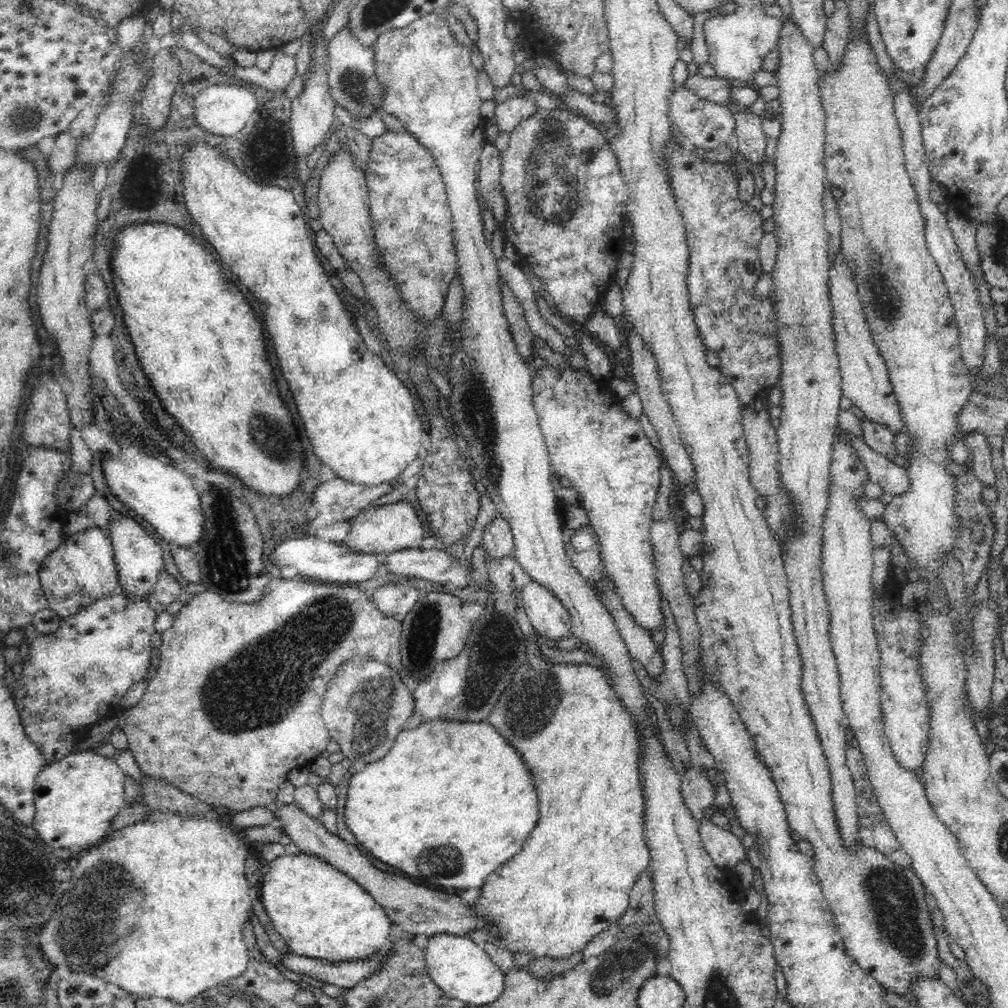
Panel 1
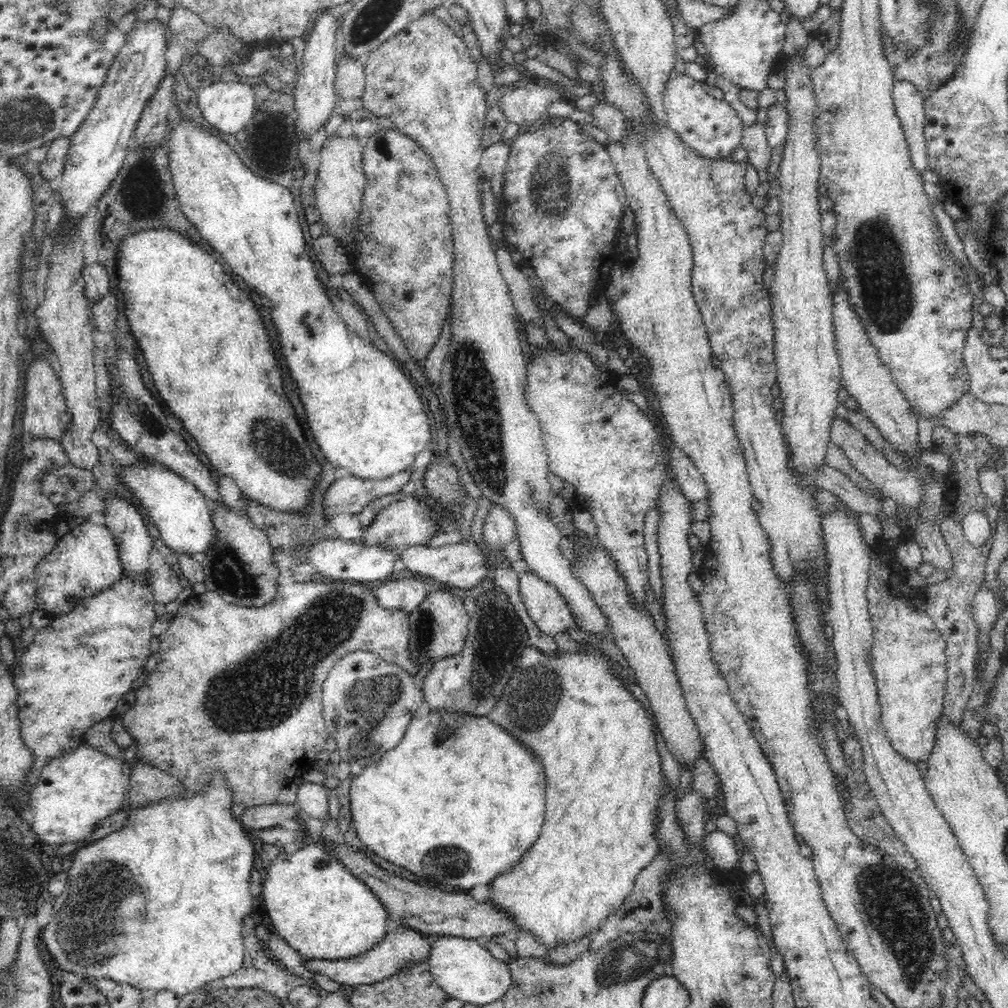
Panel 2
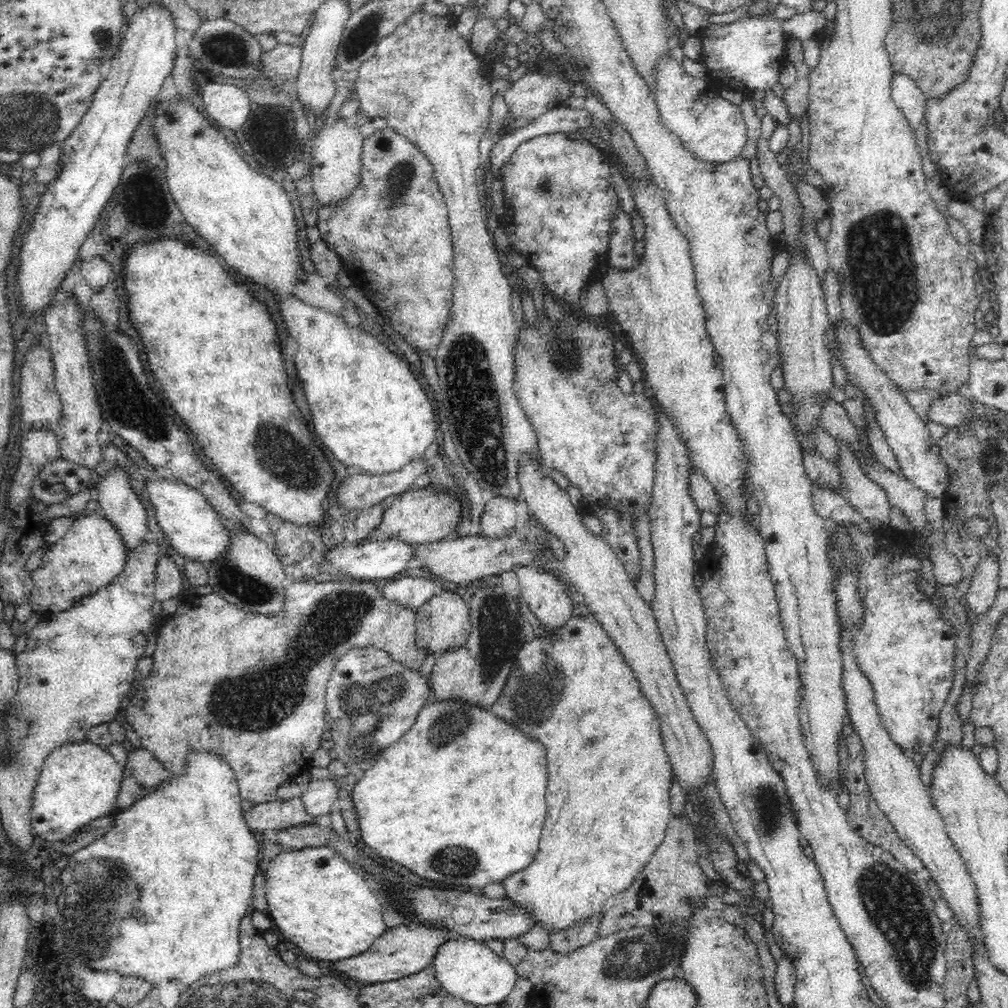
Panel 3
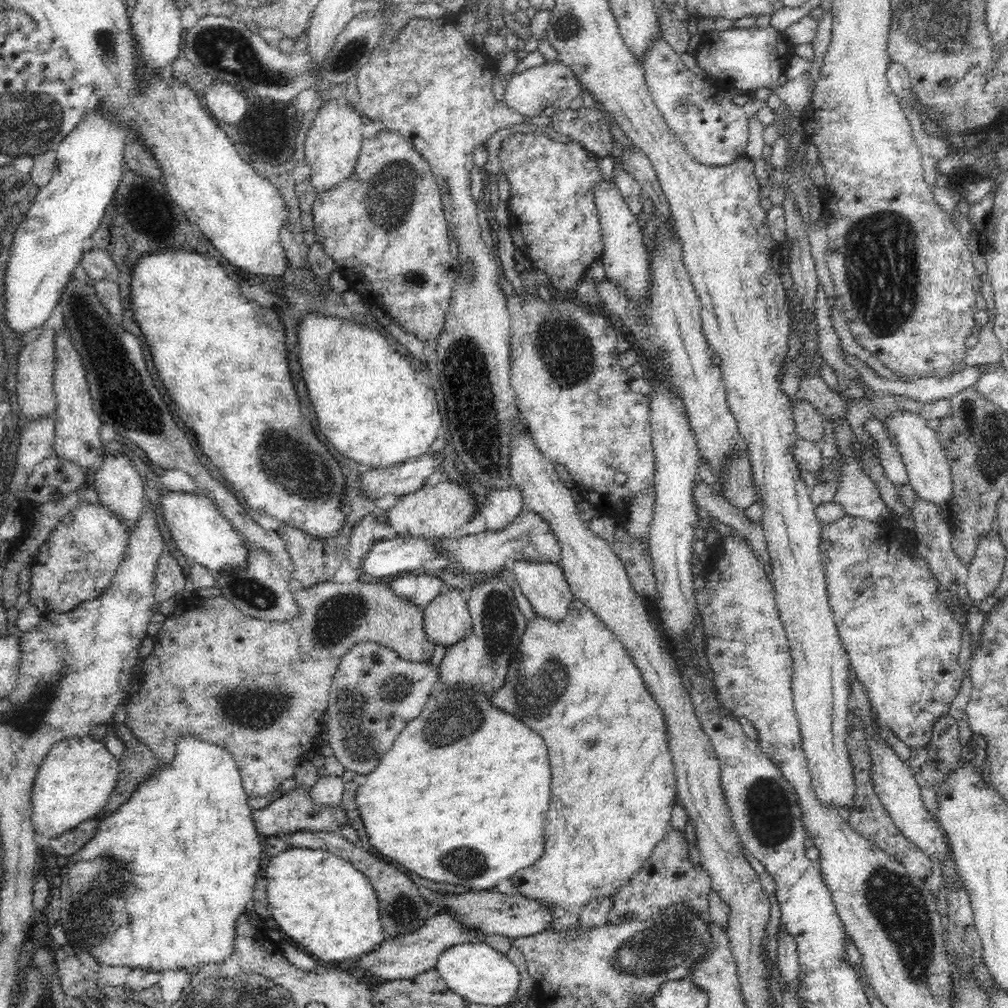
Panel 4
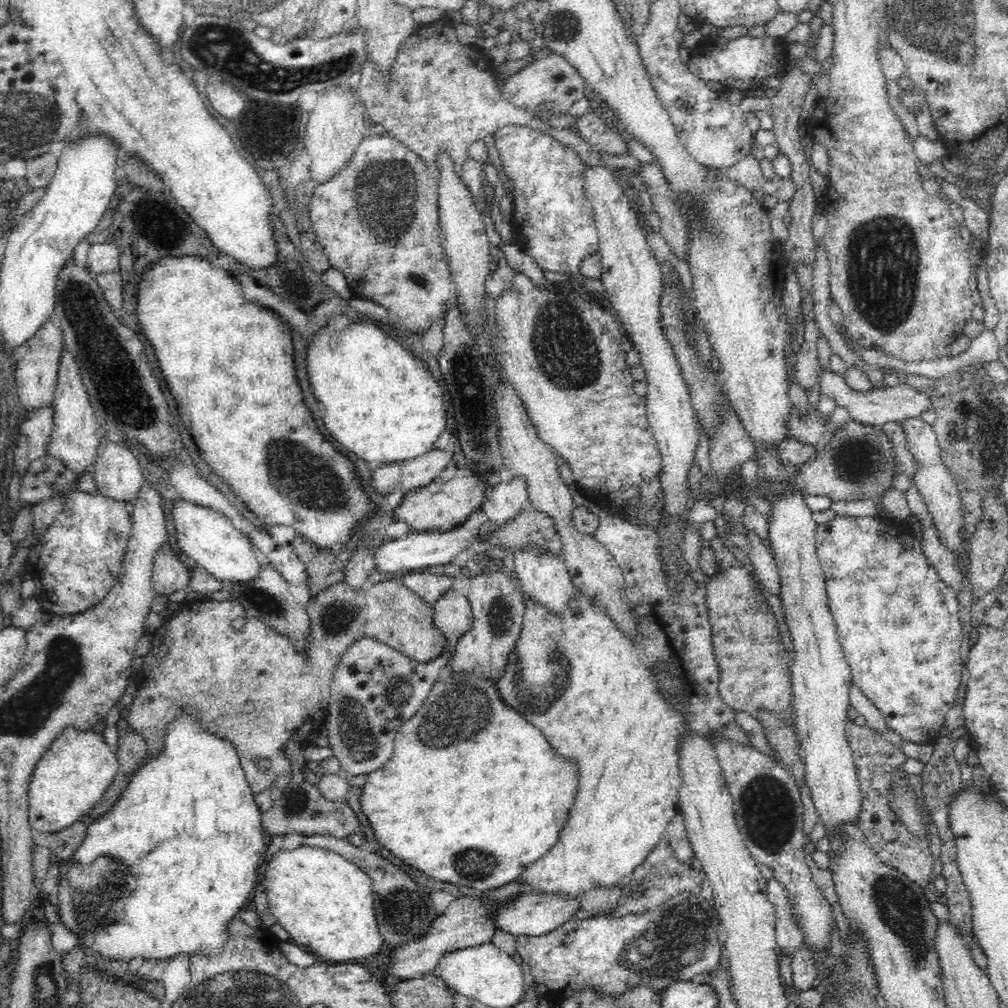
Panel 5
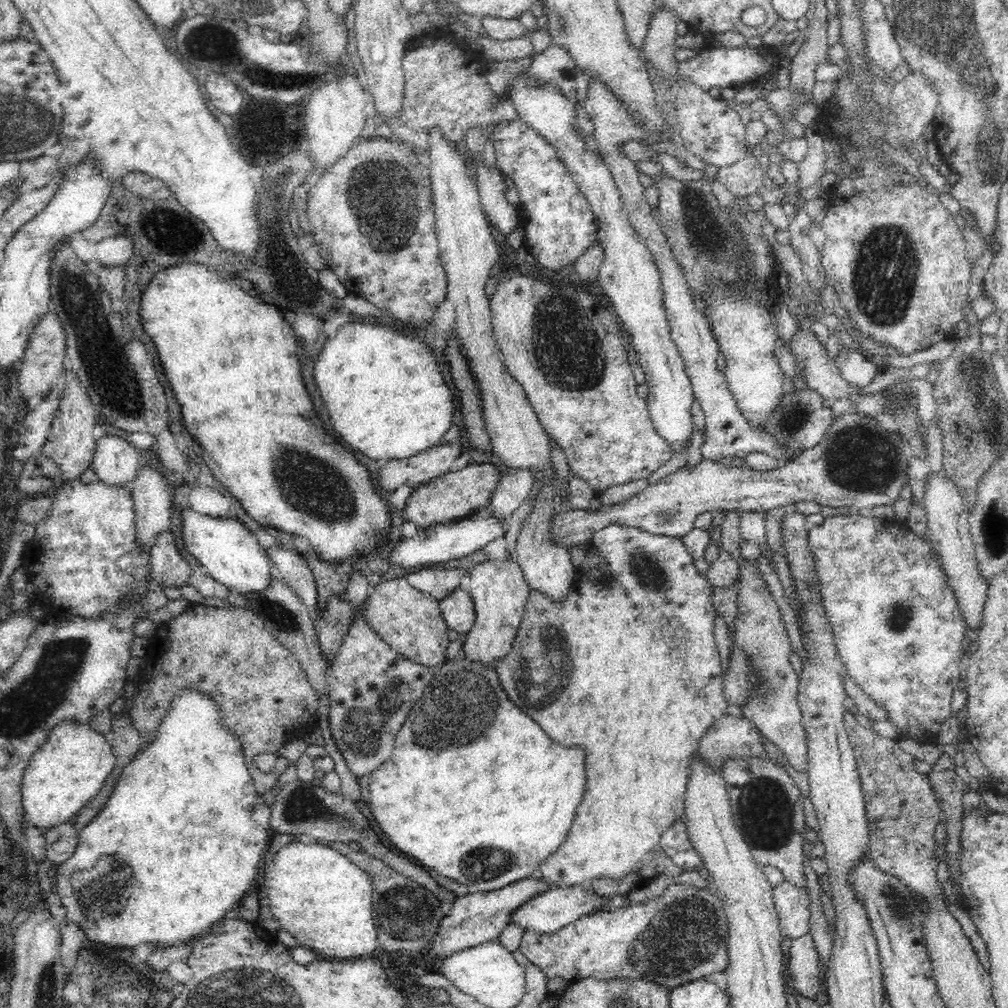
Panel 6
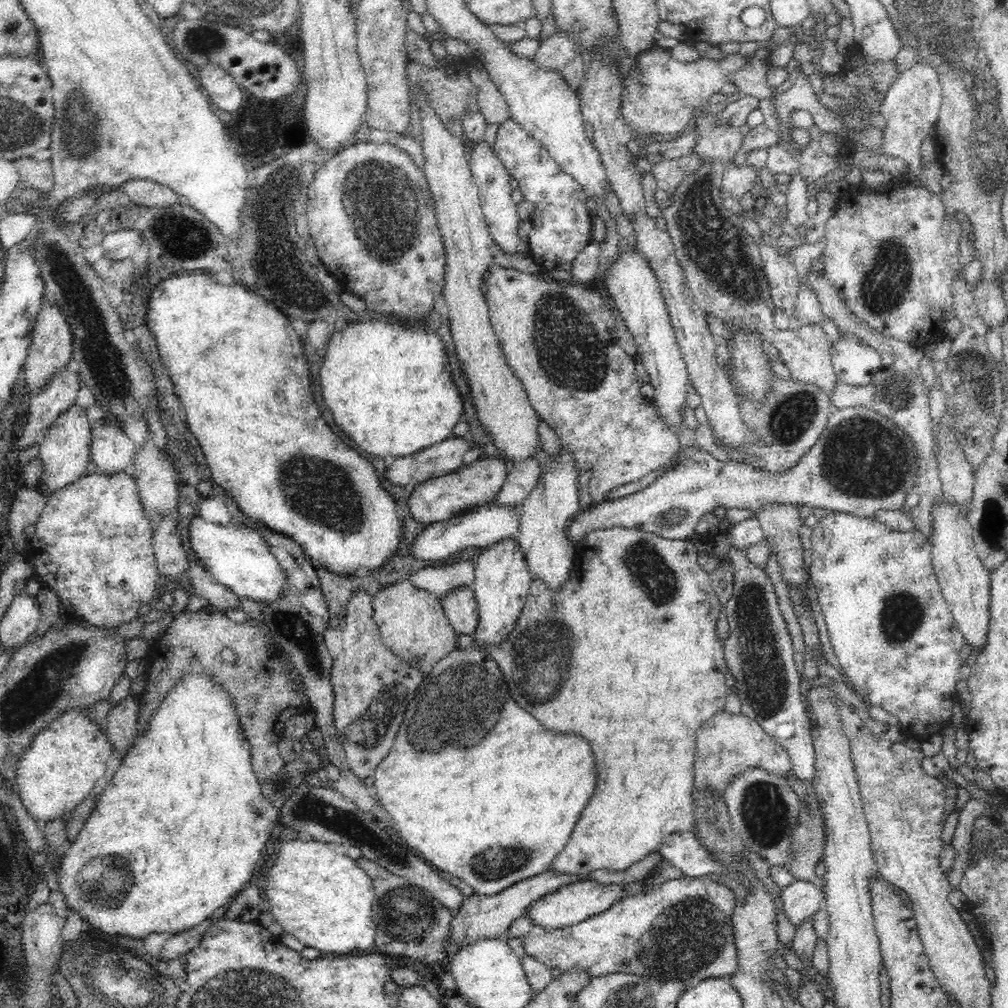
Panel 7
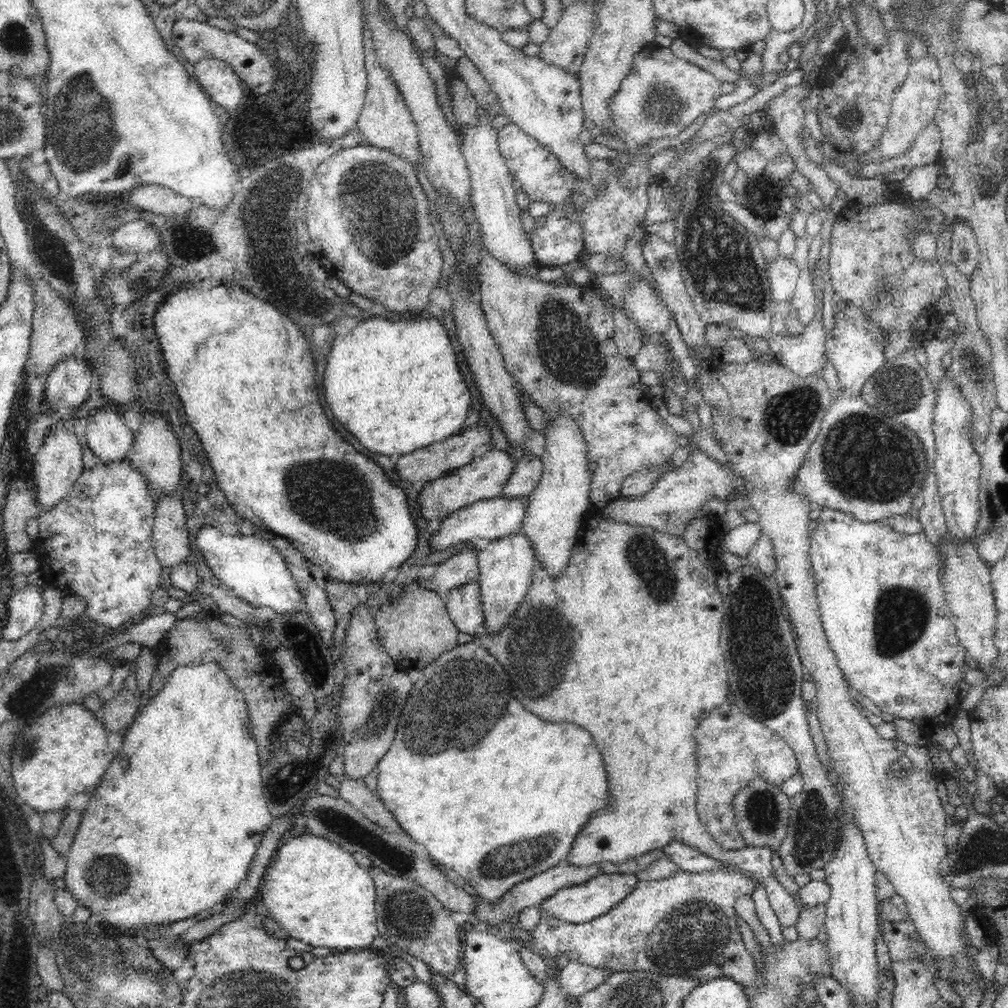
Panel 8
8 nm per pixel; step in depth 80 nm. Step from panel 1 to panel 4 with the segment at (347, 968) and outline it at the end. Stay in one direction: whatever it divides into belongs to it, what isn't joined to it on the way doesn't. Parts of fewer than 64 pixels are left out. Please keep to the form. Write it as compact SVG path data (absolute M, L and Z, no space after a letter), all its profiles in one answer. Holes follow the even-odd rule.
M444 910L436 913L432 918L426 919L426 922L423 922L418 930L386 937L380 945L357 959L354 966L357 966L357 969L364 974L374 976L381 981L409 980L426 972L426 970L434 969L444 950L454 945L484 942L485 937L481 930L462 926L462 923L457 921L453 911Z

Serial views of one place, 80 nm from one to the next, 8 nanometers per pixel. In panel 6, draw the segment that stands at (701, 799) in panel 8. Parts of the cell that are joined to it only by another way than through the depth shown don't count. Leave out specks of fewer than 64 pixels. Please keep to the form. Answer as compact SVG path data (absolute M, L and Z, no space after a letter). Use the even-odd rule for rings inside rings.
M722 714L699 740L698 756L706 764L714 765L720 773L725 762L730 760L762 758L769 761L763 746L763 737L750 719Z

